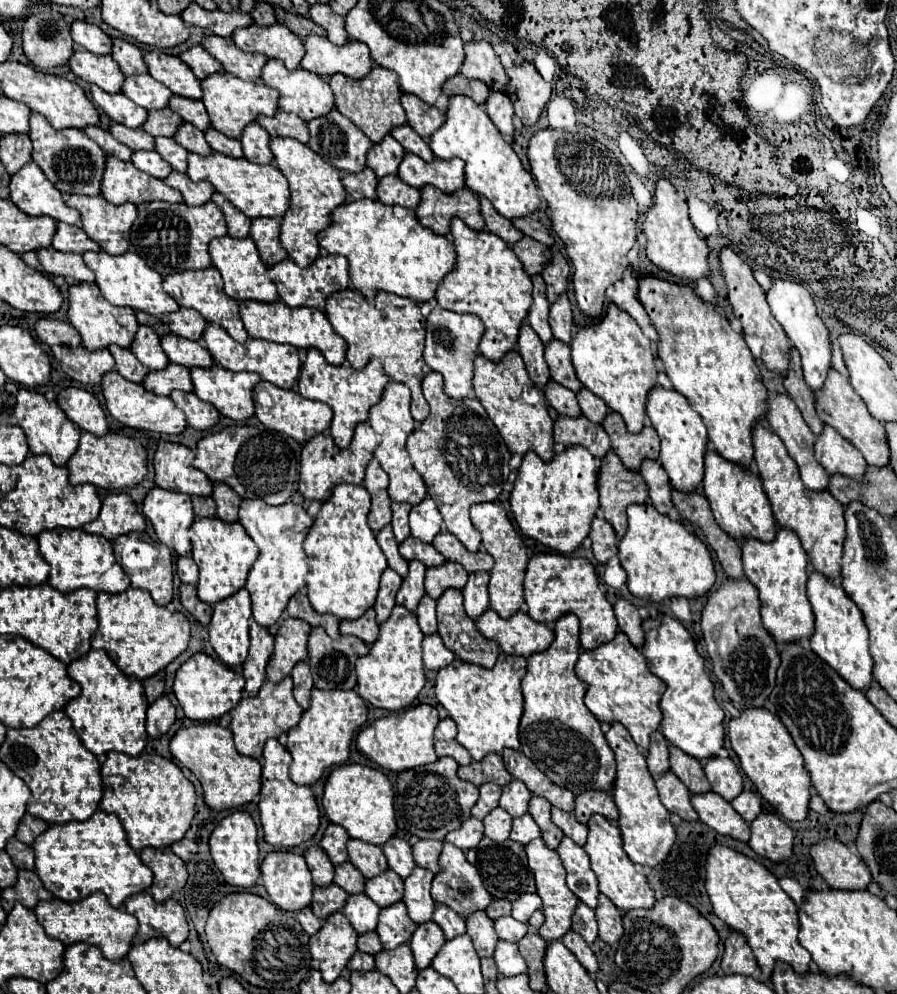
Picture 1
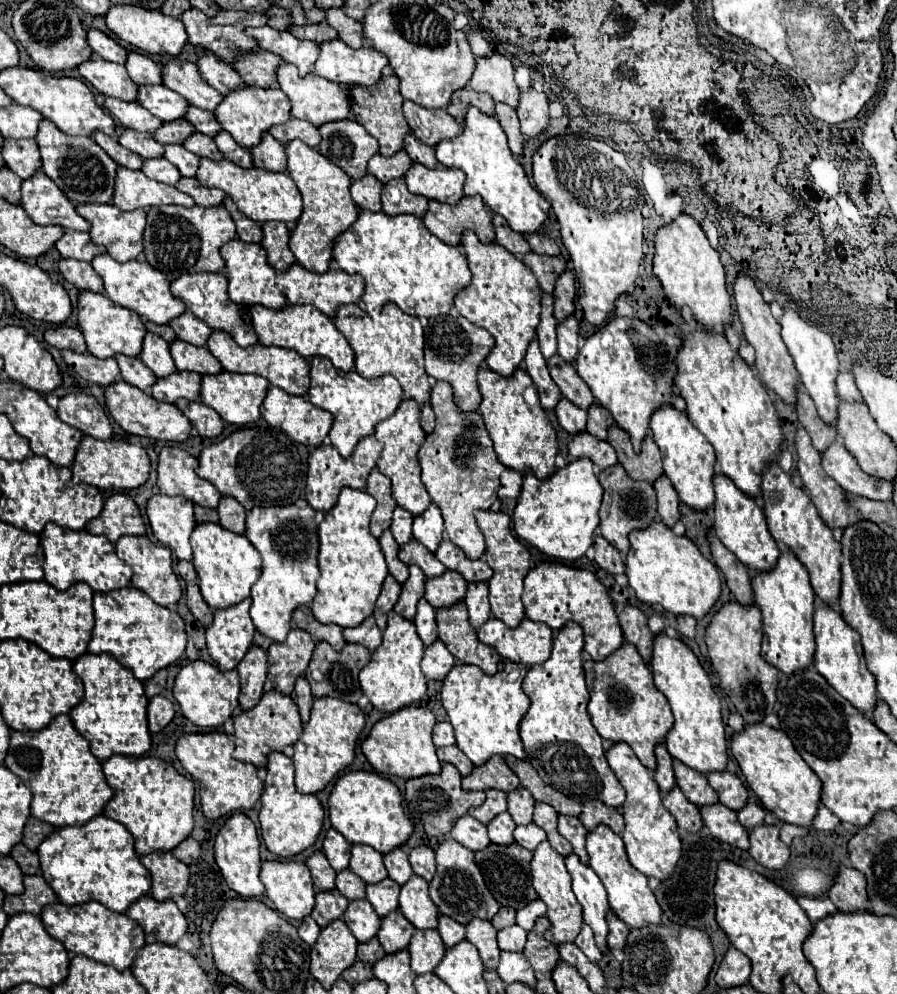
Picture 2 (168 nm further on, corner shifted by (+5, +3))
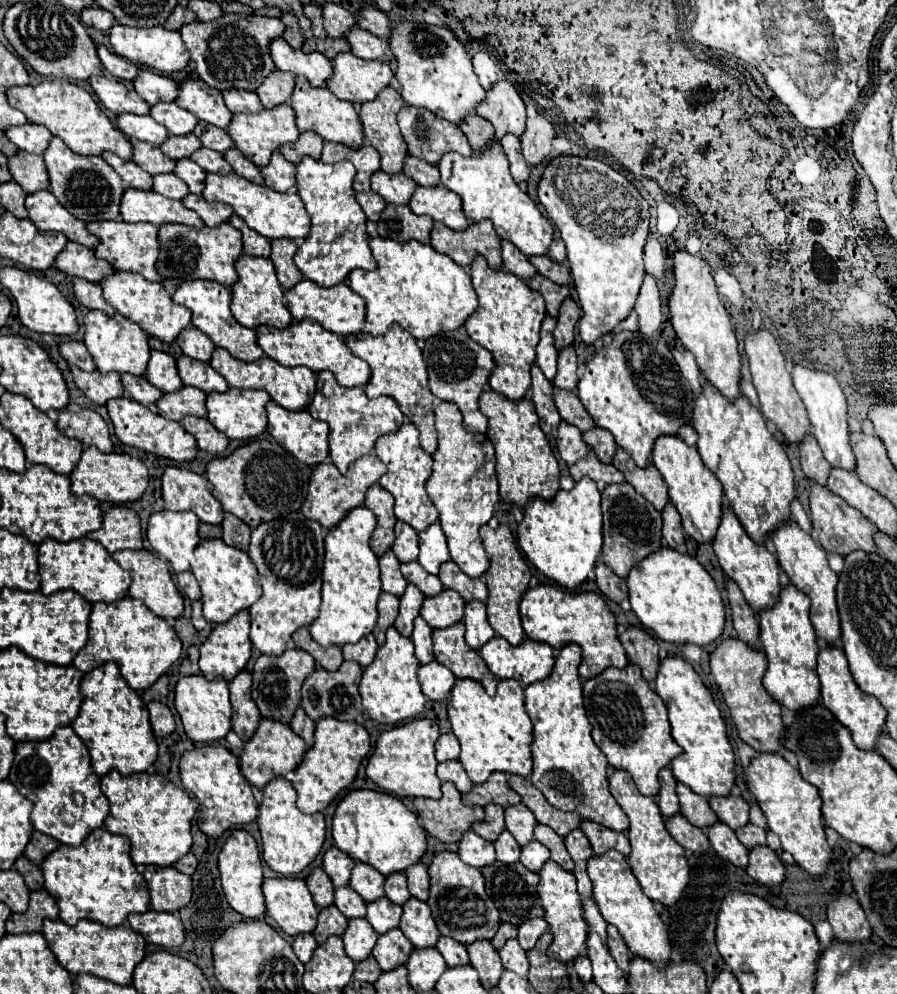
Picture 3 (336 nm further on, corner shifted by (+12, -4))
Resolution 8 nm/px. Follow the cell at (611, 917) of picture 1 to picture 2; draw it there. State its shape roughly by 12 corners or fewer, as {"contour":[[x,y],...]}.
{"contour":[[608,912],[608,946],[624,948],[630,934],[628,926]]}

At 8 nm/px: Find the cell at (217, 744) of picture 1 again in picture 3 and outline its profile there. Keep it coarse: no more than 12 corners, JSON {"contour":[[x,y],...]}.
{"contour":[[223,745],[185,751],[179,775],[209,837],[257,817]]}

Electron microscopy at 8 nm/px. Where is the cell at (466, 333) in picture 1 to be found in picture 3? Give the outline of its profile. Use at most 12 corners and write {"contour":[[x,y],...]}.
{"contour":[[465,329],[423,345],[429,389],[463,425],[487,431],[479,395],[493,355]]}

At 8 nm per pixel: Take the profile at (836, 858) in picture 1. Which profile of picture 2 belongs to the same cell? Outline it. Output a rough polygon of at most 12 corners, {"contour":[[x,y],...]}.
{"contour":[[840,866],[828,898],[840,912],[868,910],[866,878]]}

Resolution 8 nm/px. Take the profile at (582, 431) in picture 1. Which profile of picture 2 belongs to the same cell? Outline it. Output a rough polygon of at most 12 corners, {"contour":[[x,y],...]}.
{"contour":[[588,432],[568,444],[572,460],[590,458],[600,470],[618,464],[614,448]]}

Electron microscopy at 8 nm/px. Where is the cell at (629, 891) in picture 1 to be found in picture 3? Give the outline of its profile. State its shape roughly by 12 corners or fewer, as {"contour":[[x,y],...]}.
{"contour":[[627,859],[587,861],[593,901],[631,953],[659,967],[667,929]]}

